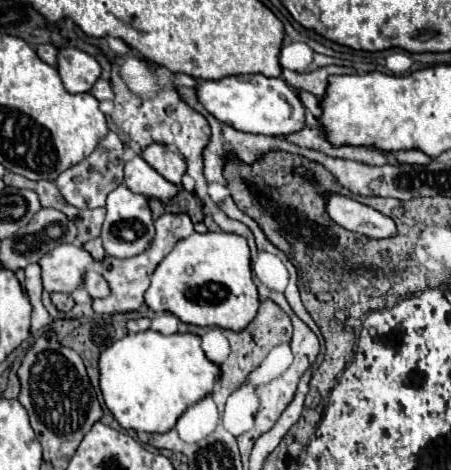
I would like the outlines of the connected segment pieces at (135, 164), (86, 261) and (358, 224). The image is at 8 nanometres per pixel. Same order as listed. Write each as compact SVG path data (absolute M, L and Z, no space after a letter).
M139 154L133 156L129 162L125 162L125 178L123 178L123 182L131 192L143 194L147 198L169 200L179 192L179 188L175 184L167 182Z
M61 244L47 252L39 264L43 268L41 278L47 292L71 294L83 286L83 276L87 268L95 264L95 258L81 246Z
M339 194L329 196L327 212L345 230L365 234L367 238L381 240L381 238L397 236L397 224L393 218L389 218L357 200L351 200L347 196L339 196Z

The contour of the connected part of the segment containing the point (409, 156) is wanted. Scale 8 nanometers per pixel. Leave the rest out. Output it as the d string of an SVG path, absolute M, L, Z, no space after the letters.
M405 150L405 152L399 152L395 156L403 164L429 164L431 162L431 158L419 150Z

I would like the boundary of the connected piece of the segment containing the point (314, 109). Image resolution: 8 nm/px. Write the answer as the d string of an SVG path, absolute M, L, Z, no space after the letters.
M297 90L297 96L301 100L301 104L313 114L313 116L319 116L319 100L315 96L311 96L309 92L303 92L303 90Z

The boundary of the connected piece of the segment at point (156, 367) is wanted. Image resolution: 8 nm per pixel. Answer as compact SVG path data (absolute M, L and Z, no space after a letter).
M145 330L127 334L123 340L103 350L99 358L101 392L107 408L125 430L137 432L169 432L177 418L195 402L213 392L219 380L219 366L211 362L197 334L159 334Z

